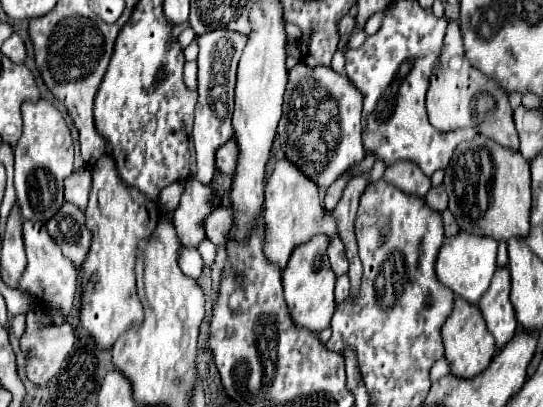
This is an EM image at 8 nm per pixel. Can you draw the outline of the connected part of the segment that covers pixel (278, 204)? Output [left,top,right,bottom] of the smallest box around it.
[265,159,325,269]

